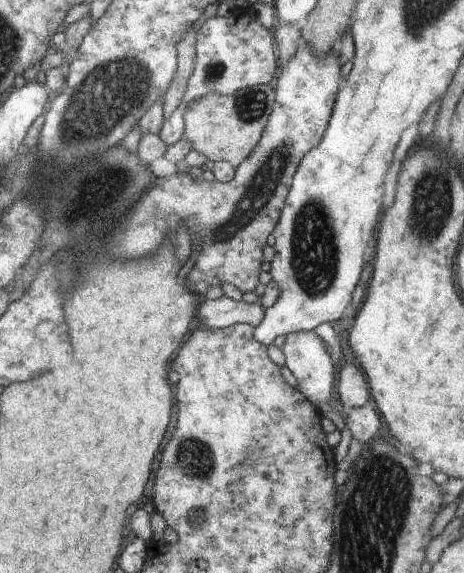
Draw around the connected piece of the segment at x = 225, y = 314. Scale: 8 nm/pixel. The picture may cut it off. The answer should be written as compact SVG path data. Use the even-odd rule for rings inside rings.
M226 295L217 299L202 296L196 308L194 326L223 329L238 323L246 323L257 327L263 319L265 309L257 303L247 304L242 299L235 301Z

